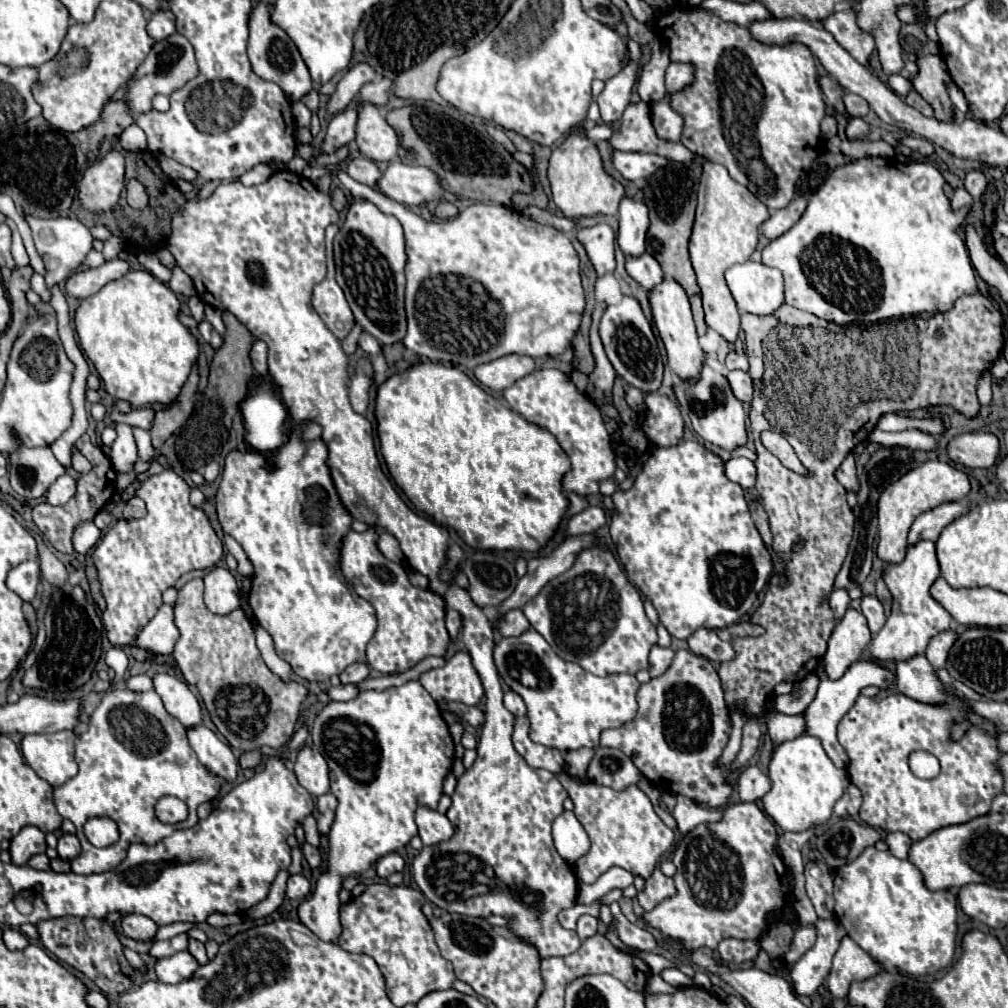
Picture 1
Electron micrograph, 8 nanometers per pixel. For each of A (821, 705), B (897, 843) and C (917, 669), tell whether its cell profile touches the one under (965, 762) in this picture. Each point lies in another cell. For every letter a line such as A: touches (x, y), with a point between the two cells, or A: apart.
A: touches (837, 730)
B: touches (901, 832)
C: touches (923, 702)

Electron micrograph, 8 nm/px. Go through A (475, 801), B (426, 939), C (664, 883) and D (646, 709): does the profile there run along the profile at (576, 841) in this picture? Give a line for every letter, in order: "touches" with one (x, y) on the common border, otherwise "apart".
A: touches (554, 843)
B: apart
C: apart
D: apart

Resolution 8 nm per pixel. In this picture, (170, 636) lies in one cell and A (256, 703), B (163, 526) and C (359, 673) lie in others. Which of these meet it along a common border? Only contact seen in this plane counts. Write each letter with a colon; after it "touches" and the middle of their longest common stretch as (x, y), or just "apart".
A: touches (176, 628)
B: touches (149, 620)
C: apart

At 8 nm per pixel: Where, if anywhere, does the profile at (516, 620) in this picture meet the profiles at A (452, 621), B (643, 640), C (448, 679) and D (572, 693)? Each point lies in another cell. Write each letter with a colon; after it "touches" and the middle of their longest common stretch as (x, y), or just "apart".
A: apart
B: touches (526, 617)
C: apart
D: touches (516, 636)

